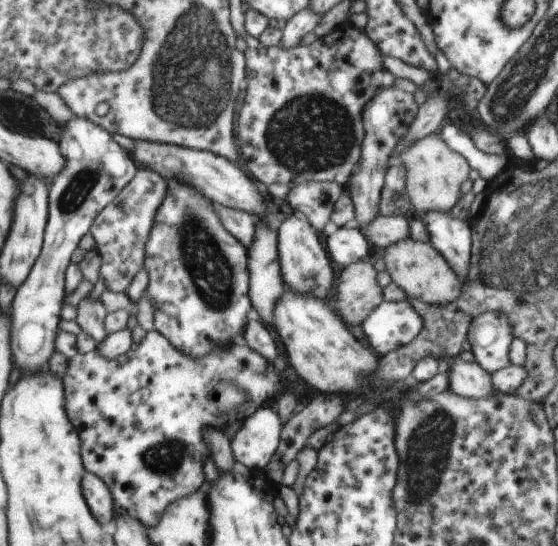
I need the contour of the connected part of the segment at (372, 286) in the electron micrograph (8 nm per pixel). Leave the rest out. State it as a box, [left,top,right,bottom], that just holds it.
[337,258,383,325]

